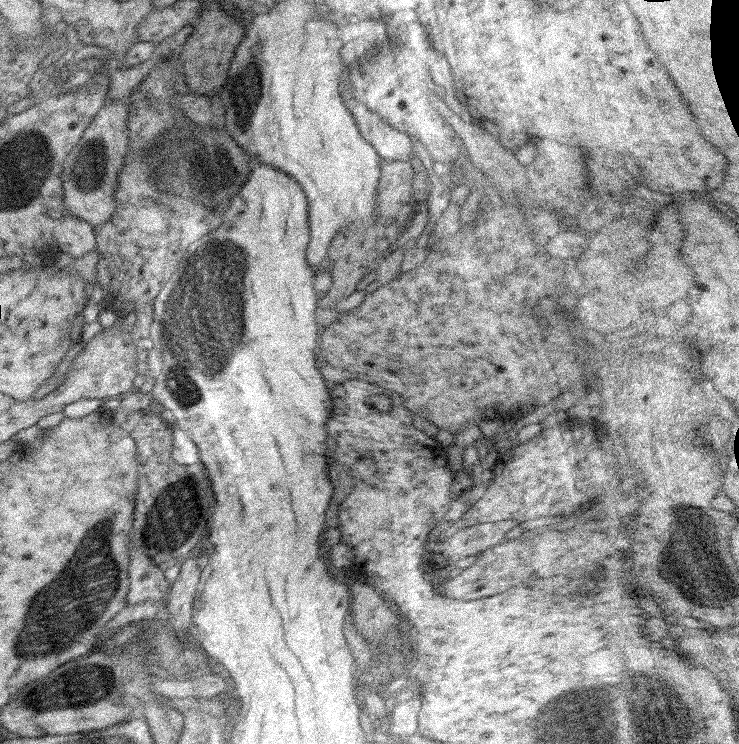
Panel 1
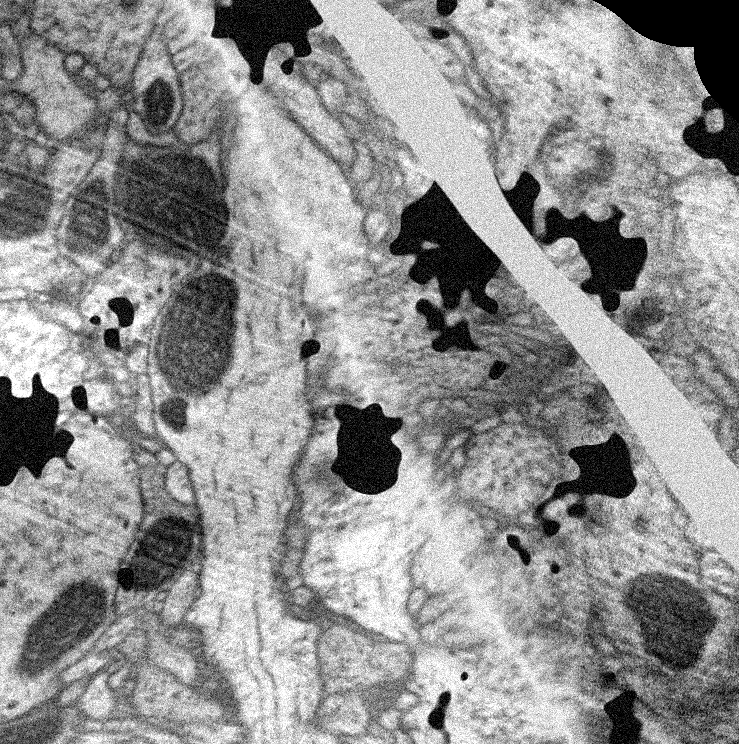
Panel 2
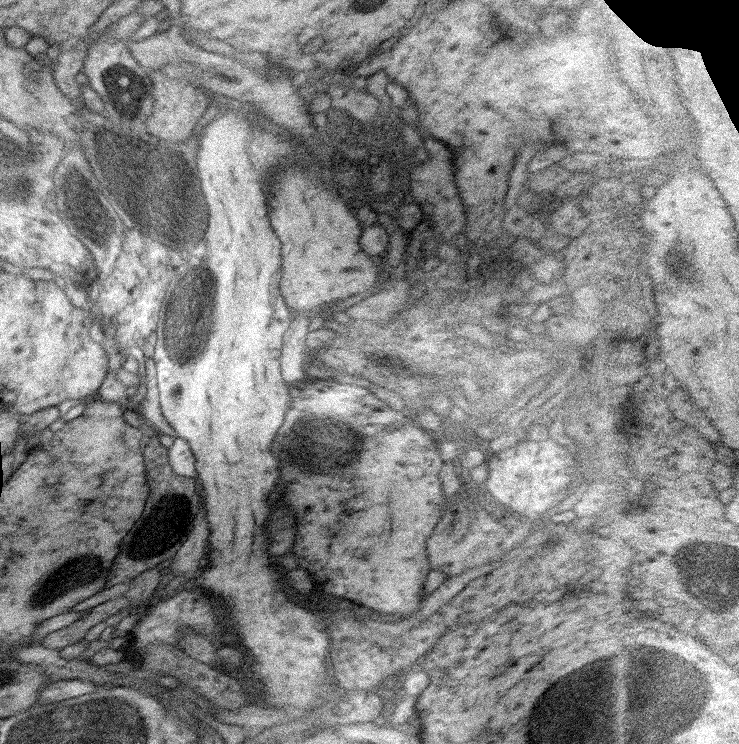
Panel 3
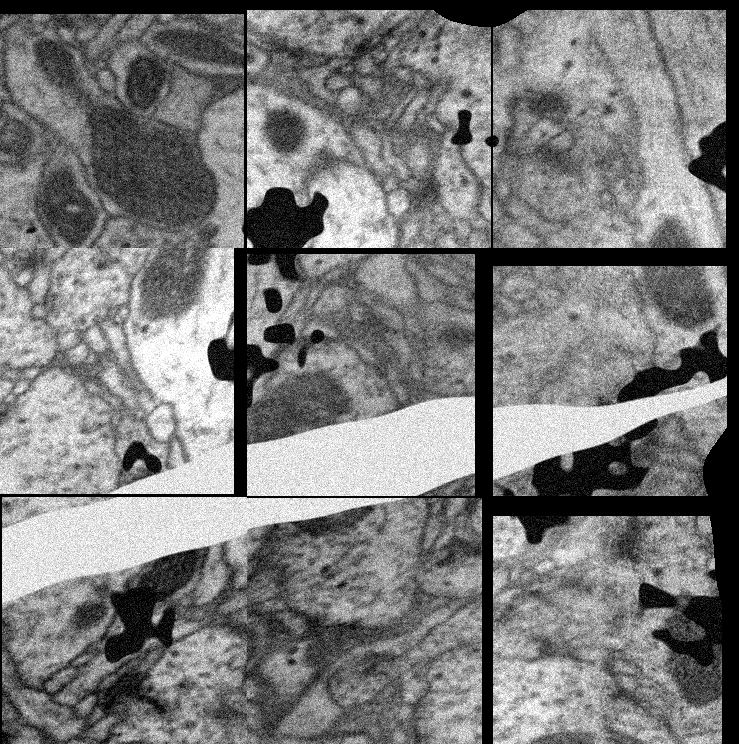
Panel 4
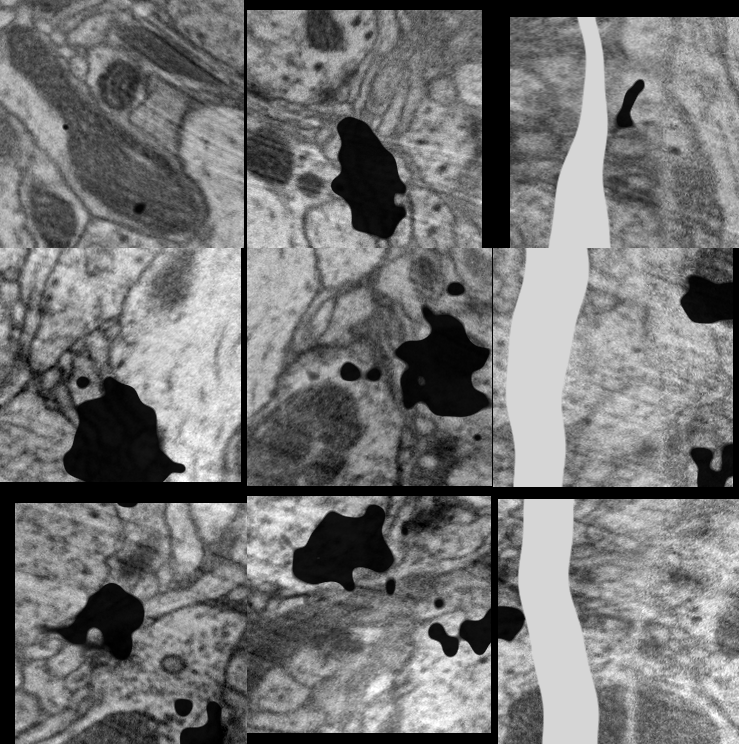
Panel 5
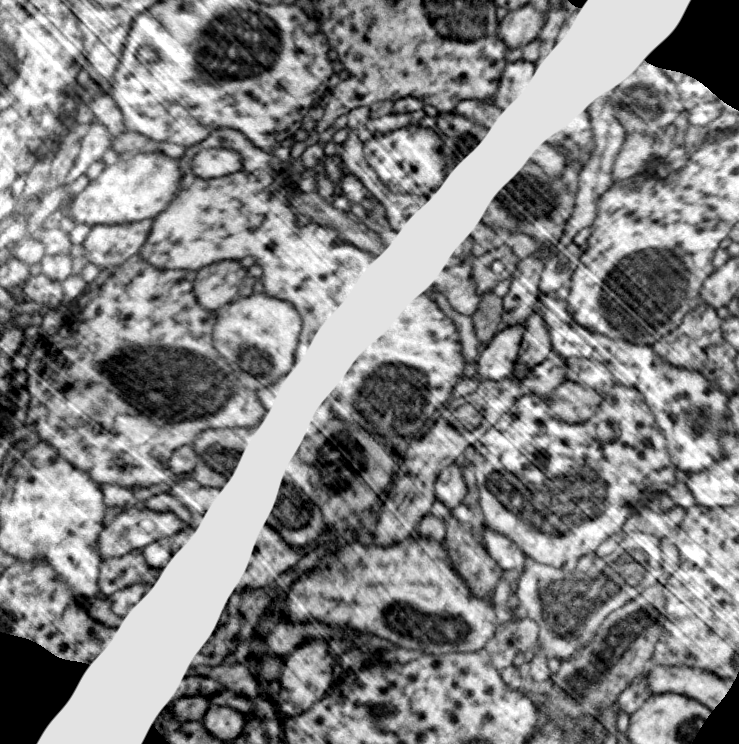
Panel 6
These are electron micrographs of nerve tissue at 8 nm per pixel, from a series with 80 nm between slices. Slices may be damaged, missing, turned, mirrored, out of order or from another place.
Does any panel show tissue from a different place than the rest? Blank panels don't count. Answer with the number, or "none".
6

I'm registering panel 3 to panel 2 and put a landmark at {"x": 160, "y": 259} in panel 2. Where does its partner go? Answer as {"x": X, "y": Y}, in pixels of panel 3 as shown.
{"x": 159, "y": 242}

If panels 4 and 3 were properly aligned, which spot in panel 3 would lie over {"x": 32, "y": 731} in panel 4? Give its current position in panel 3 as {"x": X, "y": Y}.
{"x": 9, "y": 678}

